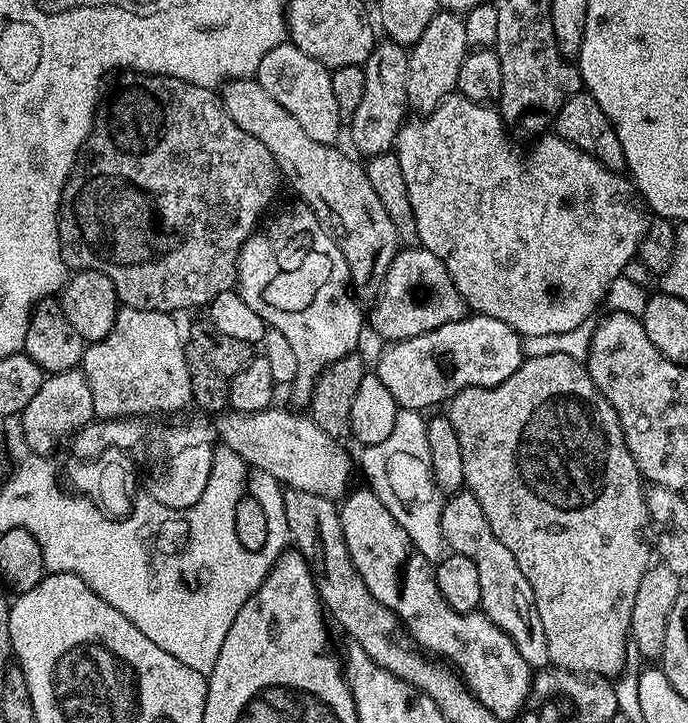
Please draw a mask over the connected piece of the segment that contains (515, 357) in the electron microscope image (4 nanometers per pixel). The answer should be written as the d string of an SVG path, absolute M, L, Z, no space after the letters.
M479 314L465 315L458 322L446 322L446 326L438 326L438 330L430 330L426 334L418 334L409 340L398 340L387 345L388 348L380 356L374 368L374 374L390 390L397 409L415 408L425 410L435 404L443 405L467 388L493 388L510 378L514 370L522 366L526 359L525 341L506 322L498 322L498 318L490 318Z

